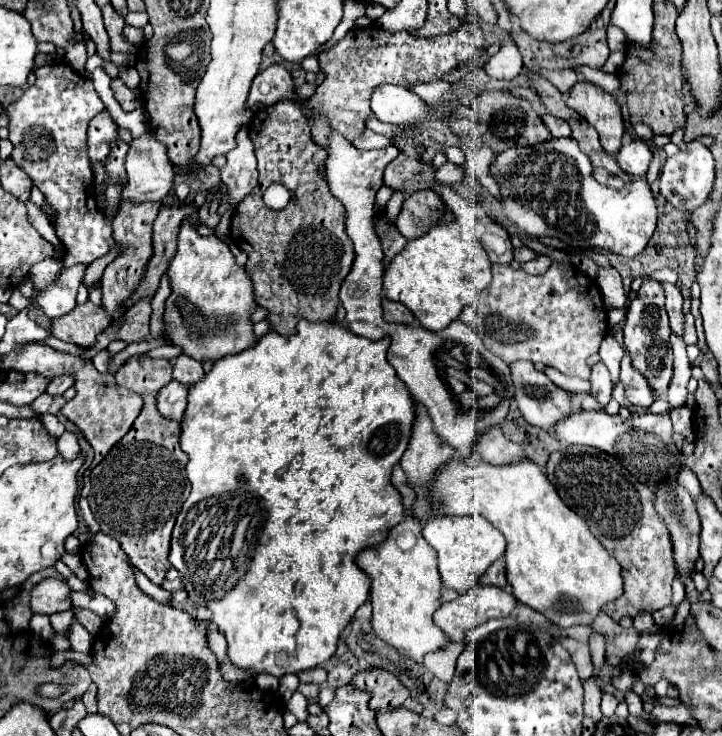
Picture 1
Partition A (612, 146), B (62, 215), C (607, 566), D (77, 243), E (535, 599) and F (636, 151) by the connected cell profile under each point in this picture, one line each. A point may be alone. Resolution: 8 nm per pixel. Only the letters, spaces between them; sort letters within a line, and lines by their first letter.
A
B D
C E
F

